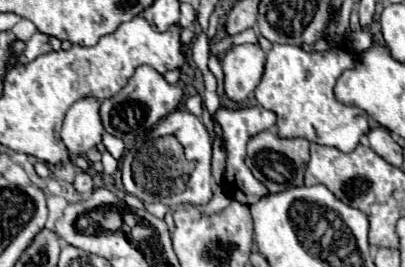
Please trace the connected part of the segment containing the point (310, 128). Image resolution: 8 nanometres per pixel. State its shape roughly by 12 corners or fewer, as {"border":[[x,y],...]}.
{"border":[[274,43],[254,95],[282,139],[356,149],[368,113],[334,99],[354,57]]}

